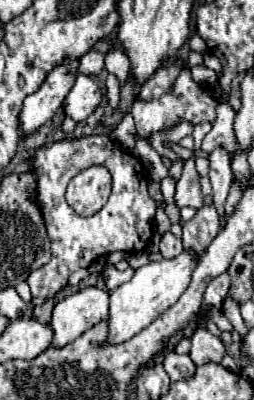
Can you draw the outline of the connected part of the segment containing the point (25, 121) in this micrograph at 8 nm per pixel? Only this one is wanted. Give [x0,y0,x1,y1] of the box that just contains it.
[20,58,80,134]

